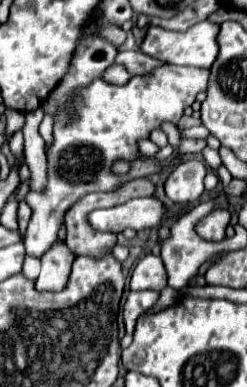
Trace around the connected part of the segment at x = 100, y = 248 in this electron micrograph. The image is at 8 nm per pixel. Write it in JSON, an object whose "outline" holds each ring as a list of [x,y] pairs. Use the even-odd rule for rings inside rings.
{"outline":[[[135,178],[131,182],[127,182],[125,186],[121,186],[119,190],[113,190],[113,192],[95,192],[95,194],[87,194],[87,198],[79,198],[79,202],[75,202],[75,206],[71,206],[71,210],[67,212],[67,218],[65,218],[65,226],[67,226],[67,246],[69,250],[75,254],[75,256],[91,256],[91,258],[101,258],[105,252],[113,250],[113,246],[117,244],[117,236],[111,234],[111,232],[97,232],[89,226],[87,222],[87,214],[93,212],[95,208],[109,208],[109,206],[117,206],[117,204],[123,204],[131,198],[137,198],[137,196],[153,196],[155,188],[149,180],[145,178]]]}

